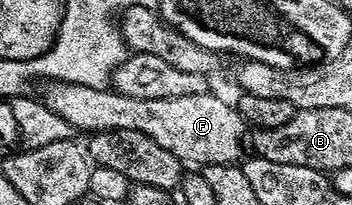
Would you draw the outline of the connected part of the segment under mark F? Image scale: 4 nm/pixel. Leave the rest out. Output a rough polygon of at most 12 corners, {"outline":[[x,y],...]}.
{"outline":[[49,81],[74,130],[143,131],[182,163],[232,165],[246,123],[216,92],[135,99]]}

